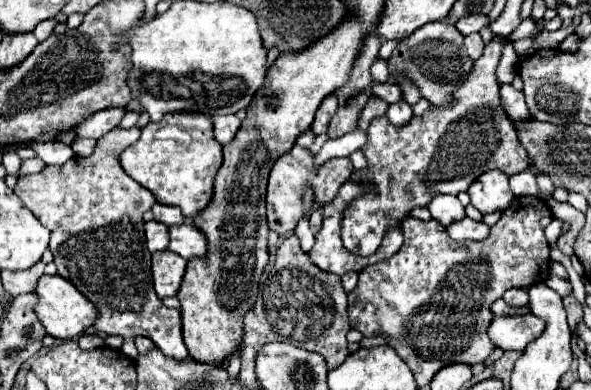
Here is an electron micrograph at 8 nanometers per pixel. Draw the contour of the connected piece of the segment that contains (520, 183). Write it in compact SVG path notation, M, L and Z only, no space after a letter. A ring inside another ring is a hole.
M528 170L512 176L510 188L512 188L512 192L514 192L516 196L536 196L536 198L546 200L546 198L542 196L542 192L538 190L538 186L536 186L536 176L530 174Z

